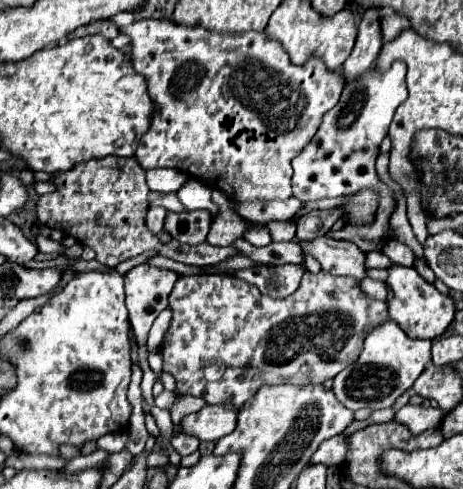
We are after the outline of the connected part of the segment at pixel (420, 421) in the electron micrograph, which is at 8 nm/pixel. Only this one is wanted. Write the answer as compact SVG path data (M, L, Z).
M406 405L394 415L394 421L404 423L412 435L418 435L418 433L424 433L426 429L434 429L436 425L440 425L440 419L444 415L446 415L446 411L442 411L442 409Z

